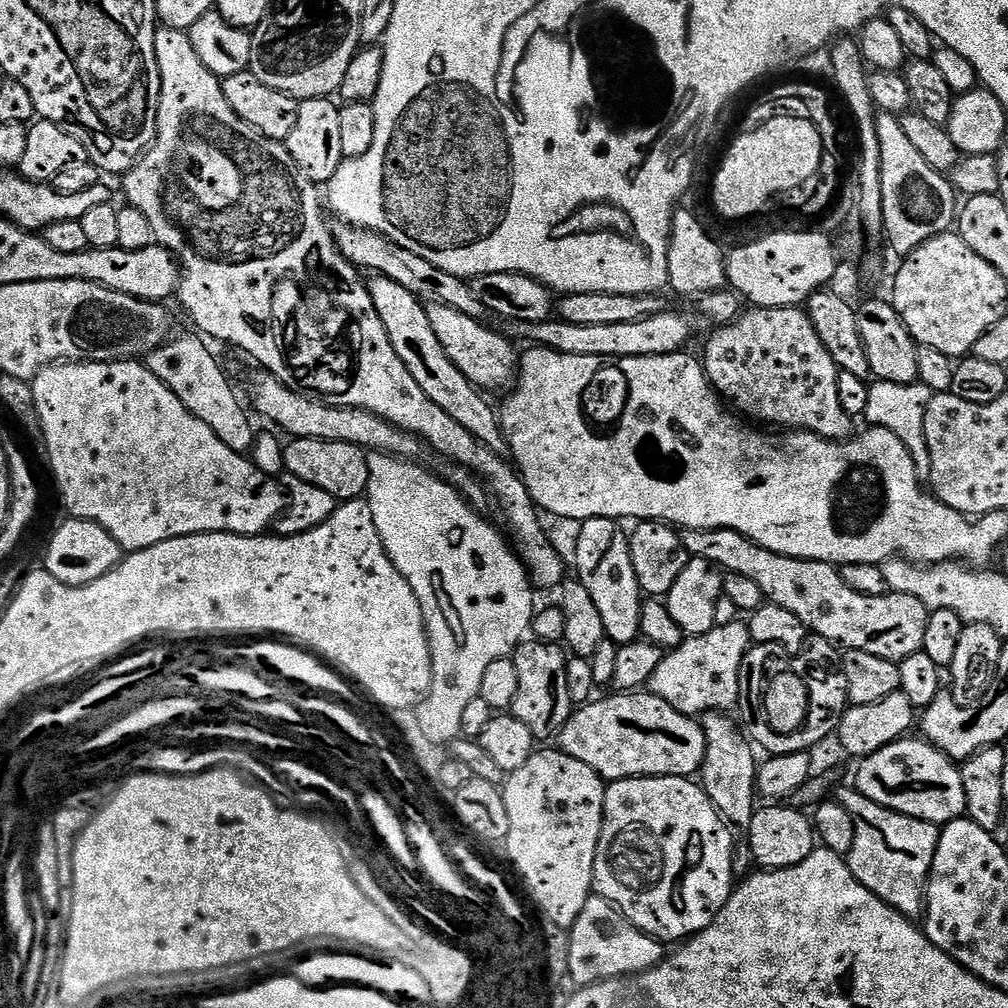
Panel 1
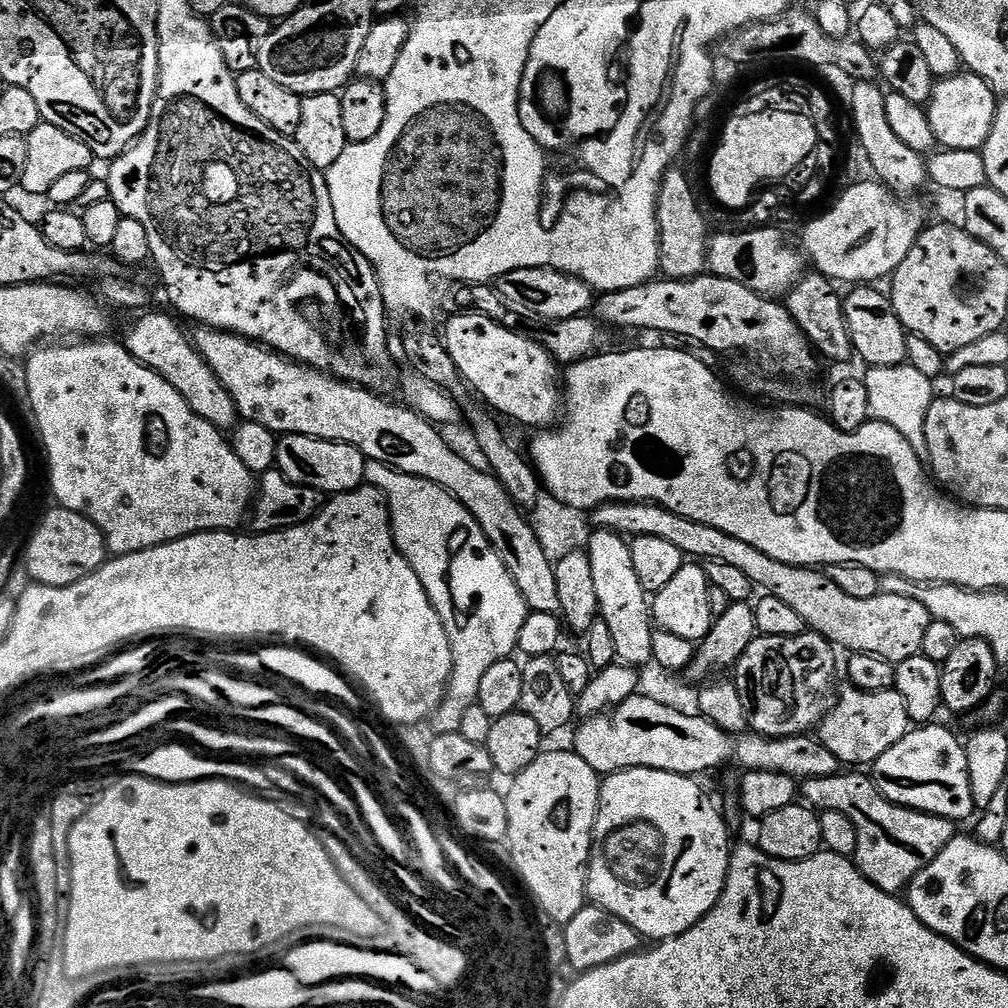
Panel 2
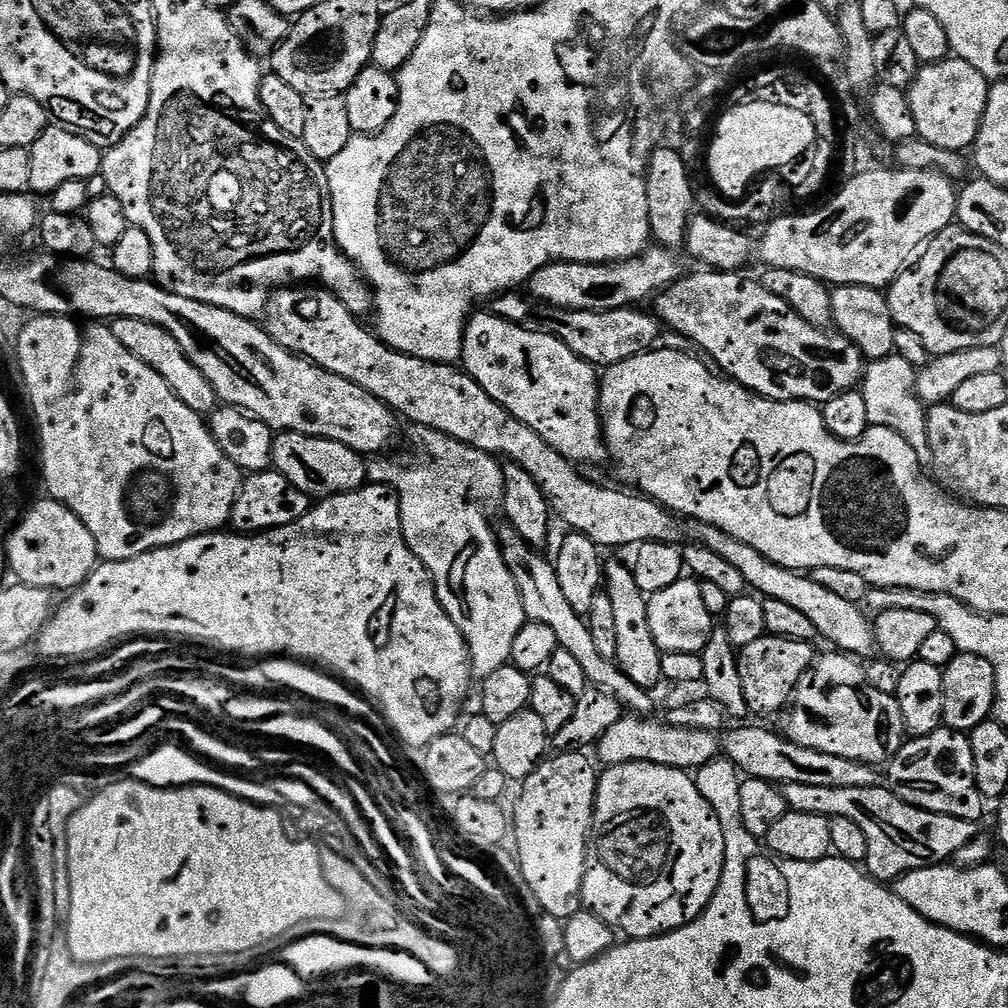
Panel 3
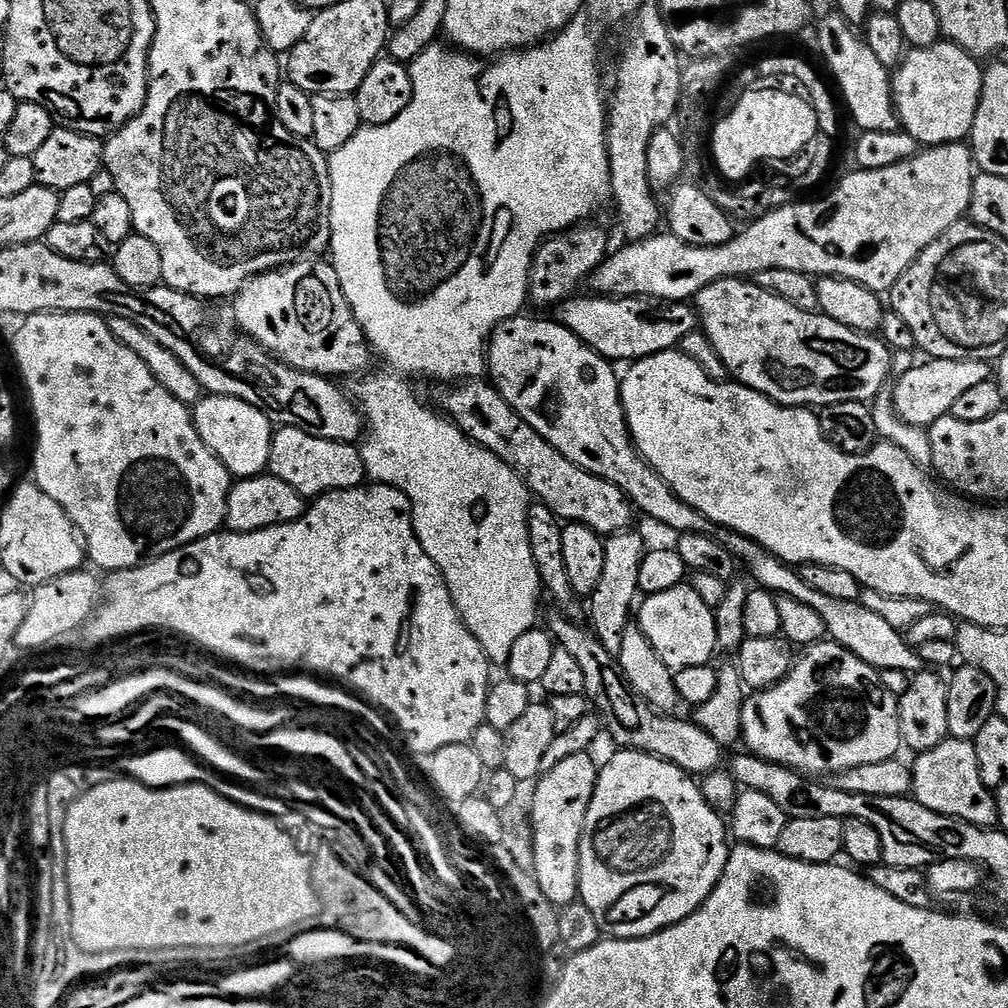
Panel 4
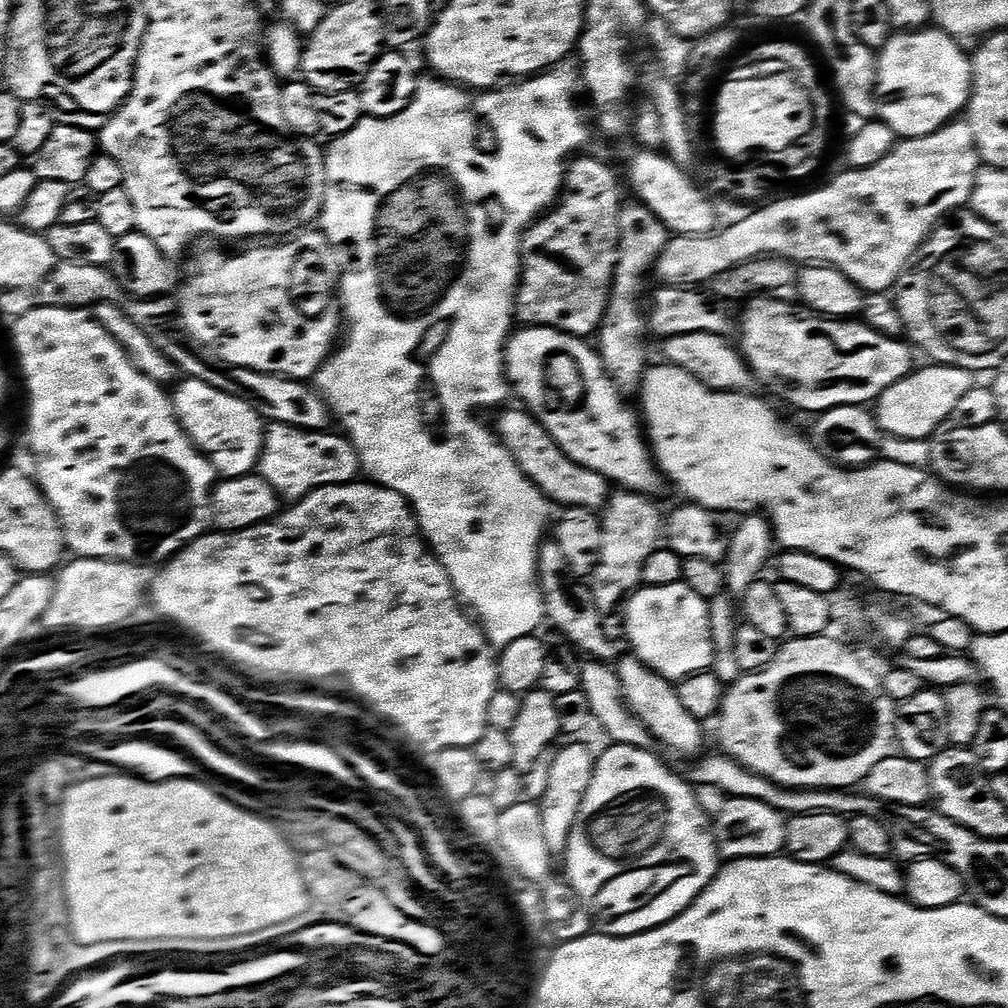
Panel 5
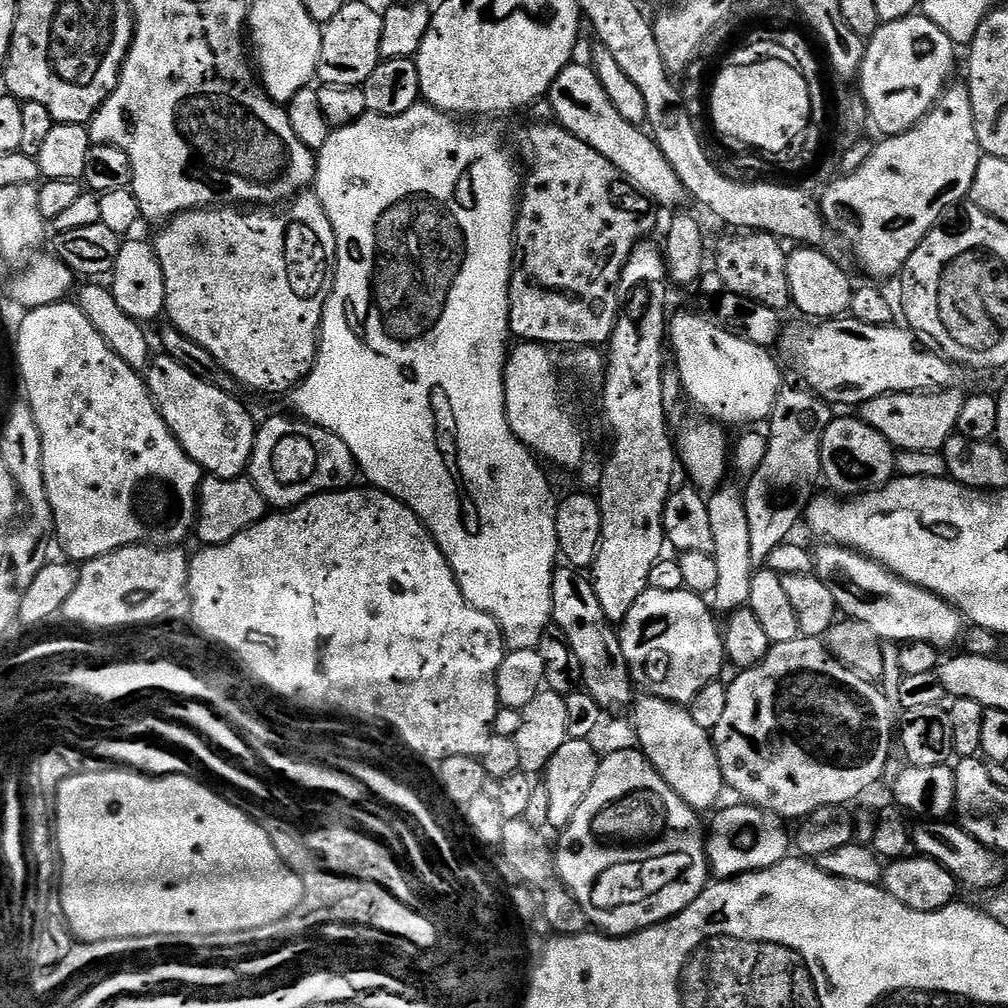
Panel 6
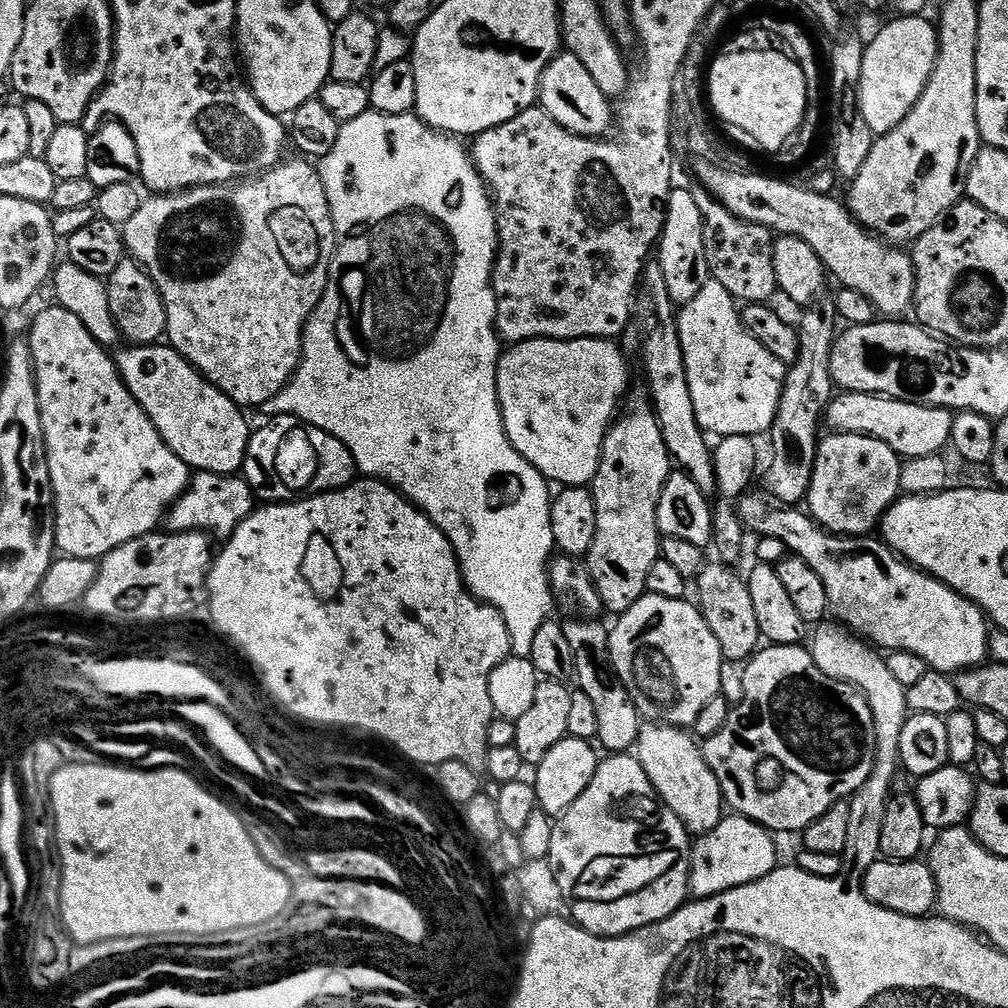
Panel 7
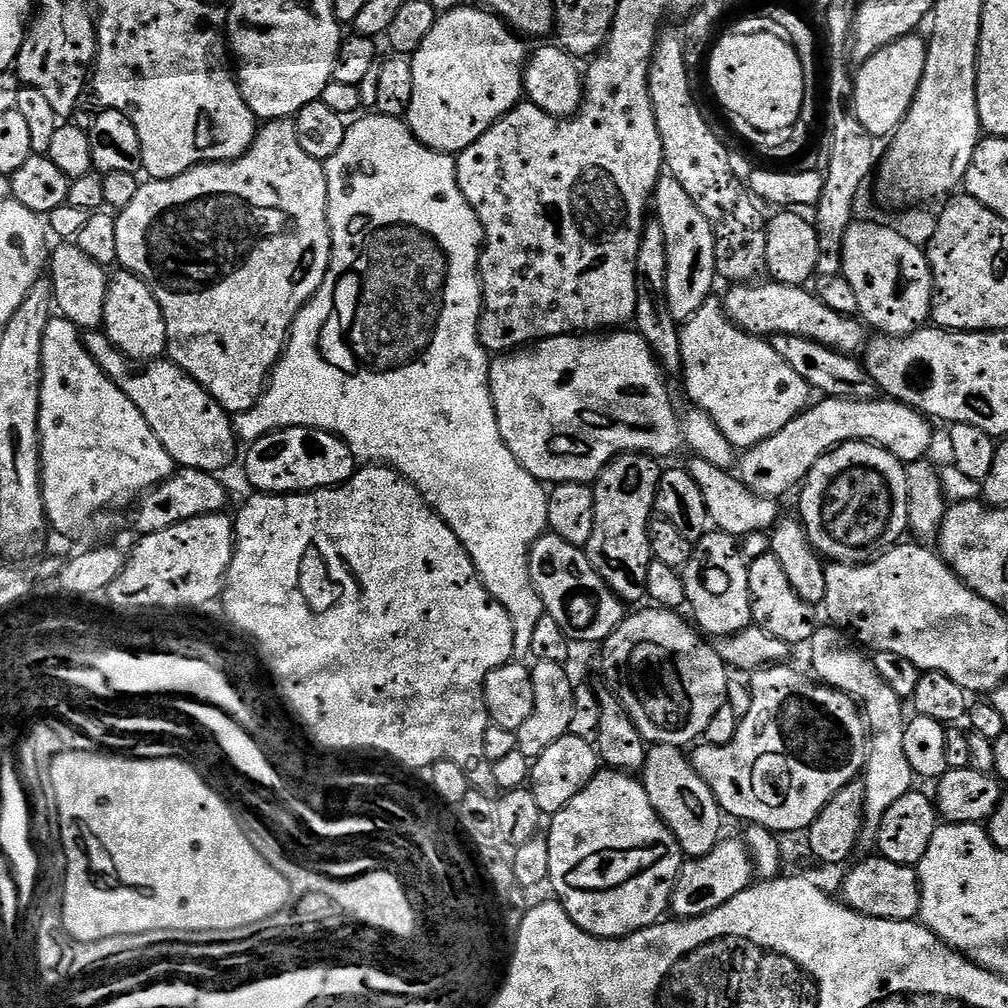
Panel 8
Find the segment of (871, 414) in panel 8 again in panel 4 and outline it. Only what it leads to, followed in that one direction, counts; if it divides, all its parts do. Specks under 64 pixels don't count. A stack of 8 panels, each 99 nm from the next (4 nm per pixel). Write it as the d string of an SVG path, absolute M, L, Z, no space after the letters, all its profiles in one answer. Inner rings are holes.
M931 358L917 363L910 370L899 373L896 388L891 389L896 412L906 422L922 429L931 428L938 418L949 415L961 394L966 394L978 382L986 382L993 375L994 368L986 360L934 360Z

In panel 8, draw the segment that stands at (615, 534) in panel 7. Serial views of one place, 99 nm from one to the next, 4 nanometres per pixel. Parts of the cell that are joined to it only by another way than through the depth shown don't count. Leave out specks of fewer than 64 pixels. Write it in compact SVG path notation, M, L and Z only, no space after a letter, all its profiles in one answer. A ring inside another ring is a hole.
M621 452L594 481L594 534L586 551L594 570L625 602L647 597L646 570L652 565L648 521L653 519L661 465L643 452Z

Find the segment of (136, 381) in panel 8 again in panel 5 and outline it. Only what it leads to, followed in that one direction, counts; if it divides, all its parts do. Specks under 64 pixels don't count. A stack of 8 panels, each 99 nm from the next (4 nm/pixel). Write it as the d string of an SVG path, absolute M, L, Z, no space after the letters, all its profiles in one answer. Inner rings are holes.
M191 378L181 379L175 385L172 404L184 433L223 479L251 476L257 471L264 449L266 421L254 406L242 402L242 398L234 394L226 394L206 382Z

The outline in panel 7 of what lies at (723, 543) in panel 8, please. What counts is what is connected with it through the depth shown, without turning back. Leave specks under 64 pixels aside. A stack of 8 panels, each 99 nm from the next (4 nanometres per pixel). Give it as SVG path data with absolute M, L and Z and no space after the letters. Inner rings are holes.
M723 562L705 563L700 575L694 581L694 588L700 591L698 607L706 618L706 626L718 638L718 646L722 650L725 661L740 660L747 662L756 655L762 644L758 630L758 618L754 615L754 601L750 599L747 579L738 576L729 565Z

